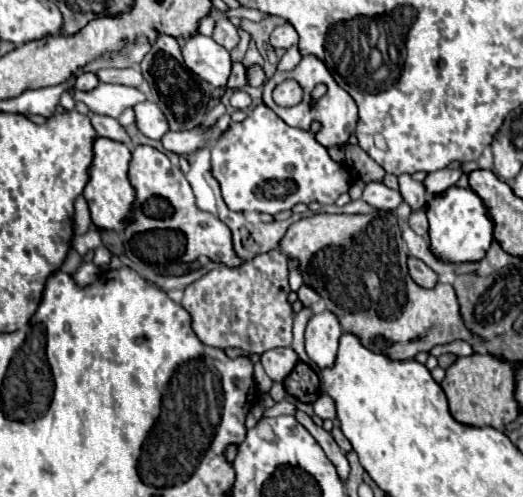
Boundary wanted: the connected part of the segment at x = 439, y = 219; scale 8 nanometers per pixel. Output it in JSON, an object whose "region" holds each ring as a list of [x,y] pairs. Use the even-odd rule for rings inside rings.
{"region":[[[453,185],[451,189],[433,195],[425,211],[429,217],[431,251],[439,259],[449,263],[461,263],[461,261],[479,261],[485,257],[493,241],[493,221],[481,197],[473,189],[463,189]]]}

